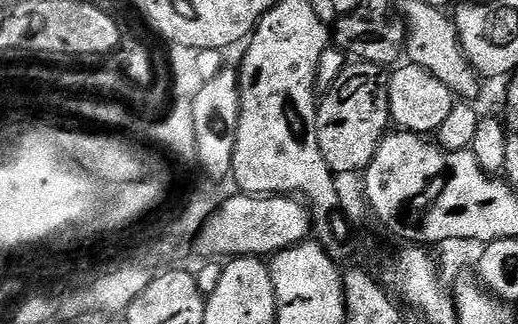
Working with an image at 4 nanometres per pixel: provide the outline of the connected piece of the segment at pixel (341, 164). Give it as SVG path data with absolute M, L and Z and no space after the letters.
M356 60L344 64L333 87L322 94L317 105L317 139L321 143L321 155L325 155L325 163L329 163L332 173L362 174L373 155L377 155L377 147L392 124L387 83L384 66Z

